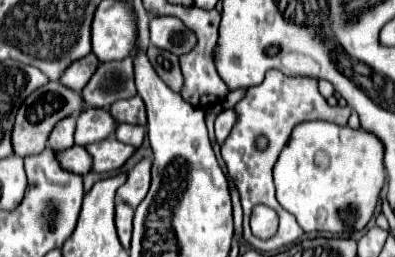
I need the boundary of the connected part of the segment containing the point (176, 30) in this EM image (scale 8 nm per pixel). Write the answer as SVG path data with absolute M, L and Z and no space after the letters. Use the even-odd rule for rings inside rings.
M155 17L149 23L149 31L151 31L151 43L155 47L161 47L175 55L189 53L197 43L197 35L191 33L185 27L185 23L177 17Z

